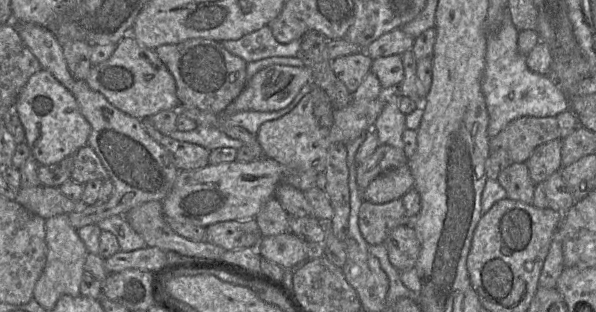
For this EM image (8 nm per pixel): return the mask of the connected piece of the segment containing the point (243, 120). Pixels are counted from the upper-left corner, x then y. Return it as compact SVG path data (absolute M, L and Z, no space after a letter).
M311 83L305 85L295 96L292 102L281 110L271 112L244 111L230 116L224 116L224 121L232 126L239 126L246 129L249 133L256 135L259 127L266 121L276 120L289 113L300 100L311 92Z

